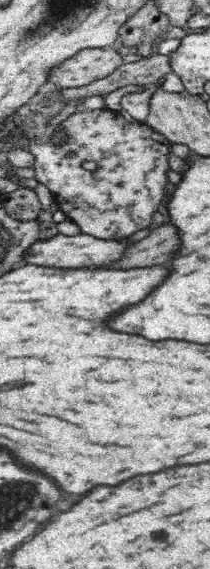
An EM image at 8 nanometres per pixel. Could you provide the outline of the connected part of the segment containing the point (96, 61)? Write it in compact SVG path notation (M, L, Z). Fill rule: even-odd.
M115 46L85 49L53 67L47 81L59 90L78 88L113 75L122 65L123 60L115 51Z

